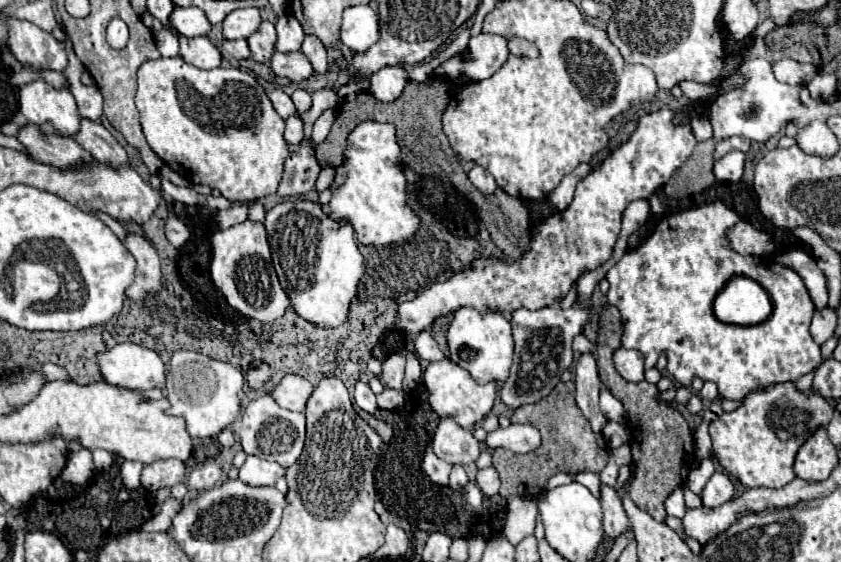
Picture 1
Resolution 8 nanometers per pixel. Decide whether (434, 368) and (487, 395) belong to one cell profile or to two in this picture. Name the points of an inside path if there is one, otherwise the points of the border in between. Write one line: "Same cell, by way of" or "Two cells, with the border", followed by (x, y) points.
Same cell, by way of (467, 386)

